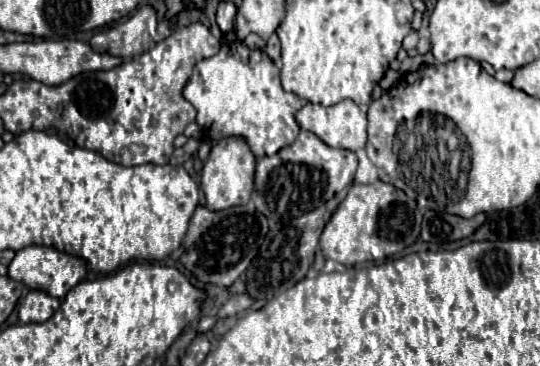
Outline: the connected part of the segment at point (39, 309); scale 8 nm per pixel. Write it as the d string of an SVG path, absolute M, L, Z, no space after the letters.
M31 290L19 304L21 322L45 322L59 308L59 300L51 298L47 292Z

